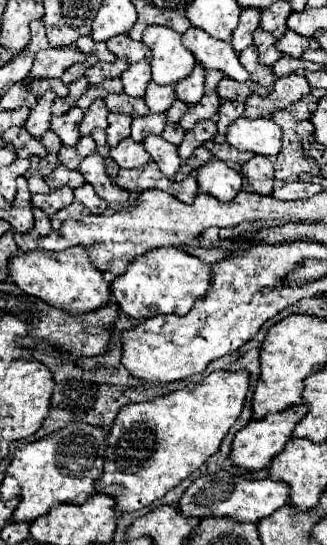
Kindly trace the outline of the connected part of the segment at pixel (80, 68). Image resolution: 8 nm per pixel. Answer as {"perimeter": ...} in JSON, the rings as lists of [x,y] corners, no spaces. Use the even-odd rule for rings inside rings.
{"perimeter":[[[87,62],[85,64],[77,64],[77,66],[71,66],[69,70],[65,70],[65,74],[61,76],[61,80],[63,80],[63,84],[65,86],[69,86],[73,80],[77,80],[77,78],[81,78],[83,74],[85,74],[85,70],[87,70]]]}

